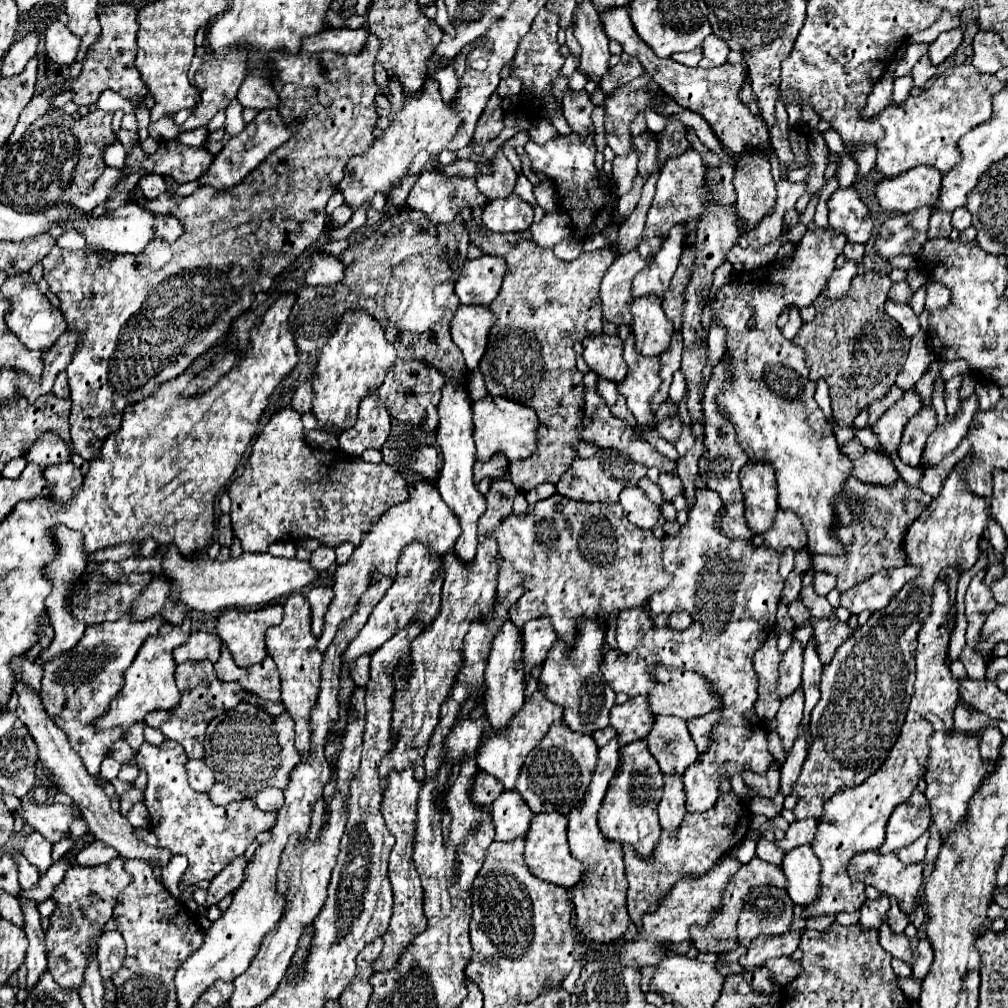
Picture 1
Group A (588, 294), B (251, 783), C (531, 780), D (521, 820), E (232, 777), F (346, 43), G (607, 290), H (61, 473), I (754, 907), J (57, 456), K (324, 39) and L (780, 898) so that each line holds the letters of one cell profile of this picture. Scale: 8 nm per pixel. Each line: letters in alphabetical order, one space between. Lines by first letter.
A
B E
C
D
F K
G
H
I L
J

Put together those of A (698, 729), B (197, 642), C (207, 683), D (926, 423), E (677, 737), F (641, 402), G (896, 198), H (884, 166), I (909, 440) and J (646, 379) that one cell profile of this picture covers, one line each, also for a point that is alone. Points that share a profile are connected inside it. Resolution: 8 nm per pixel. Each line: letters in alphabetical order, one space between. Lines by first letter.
A
B
C
D I
E
F J
G
H

